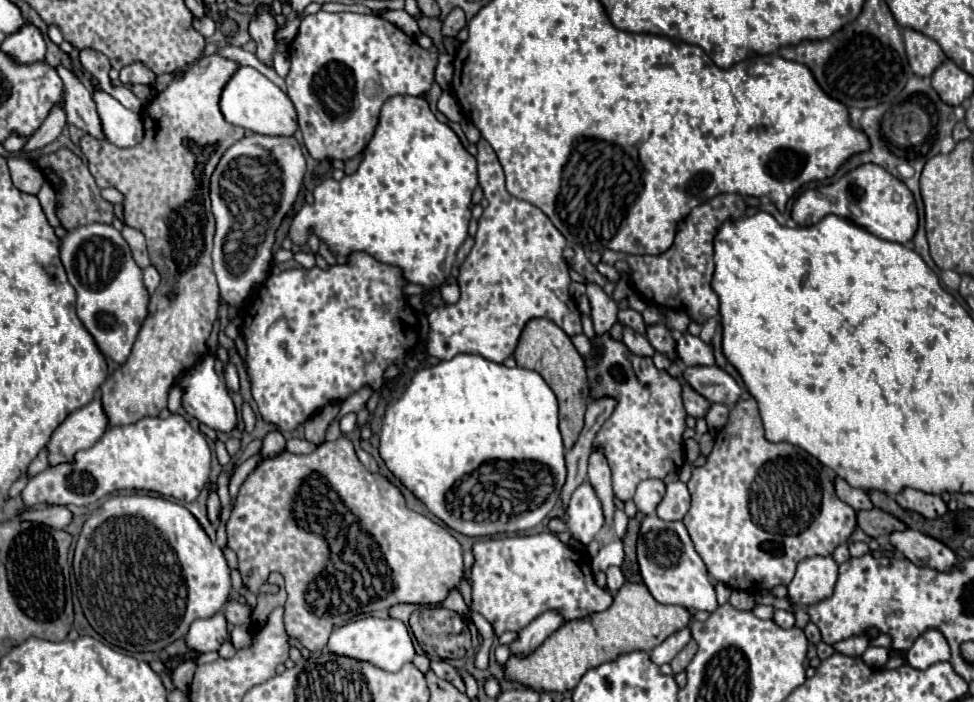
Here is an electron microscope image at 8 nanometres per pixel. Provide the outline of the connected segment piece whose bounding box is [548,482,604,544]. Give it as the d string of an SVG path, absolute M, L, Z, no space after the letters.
M588 482L580 484L564 510L564 518L552 518L548 522L548 530L554 534L568 532L574 540L588 544L594 540L598 530L604 524L604 514L600 500L596 498L596 492Z

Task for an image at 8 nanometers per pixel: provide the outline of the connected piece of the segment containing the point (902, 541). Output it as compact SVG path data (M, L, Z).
M906 528L902 532L892 532L890 542L916 566L950 570L958 562L956 554L948 546L912 528Z

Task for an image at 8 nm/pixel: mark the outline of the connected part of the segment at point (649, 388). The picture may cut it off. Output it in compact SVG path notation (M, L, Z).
M610 334L594 336L590 342L592 354L584 356L590 398L616 400L616 408L598 430L592 450L602 448L612 470L614 494L618 500L628 502L638 482L646 478L664 478L684 464L682 434L686 430L686 410L682 404L682 382L672 378L666 370L658 370L652 358L632 354L624 342L614 340Z

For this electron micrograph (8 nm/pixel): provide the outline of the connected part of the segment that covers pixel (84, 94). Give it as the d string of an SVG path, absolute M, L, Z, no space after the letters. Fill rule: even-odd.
M62 64L56 66L60 78L64 80L64 110L66 124L74 124L76 128L88 132L94 138L104 138L100 130L100 116L96 114L96 104L92 102L90 90Z

